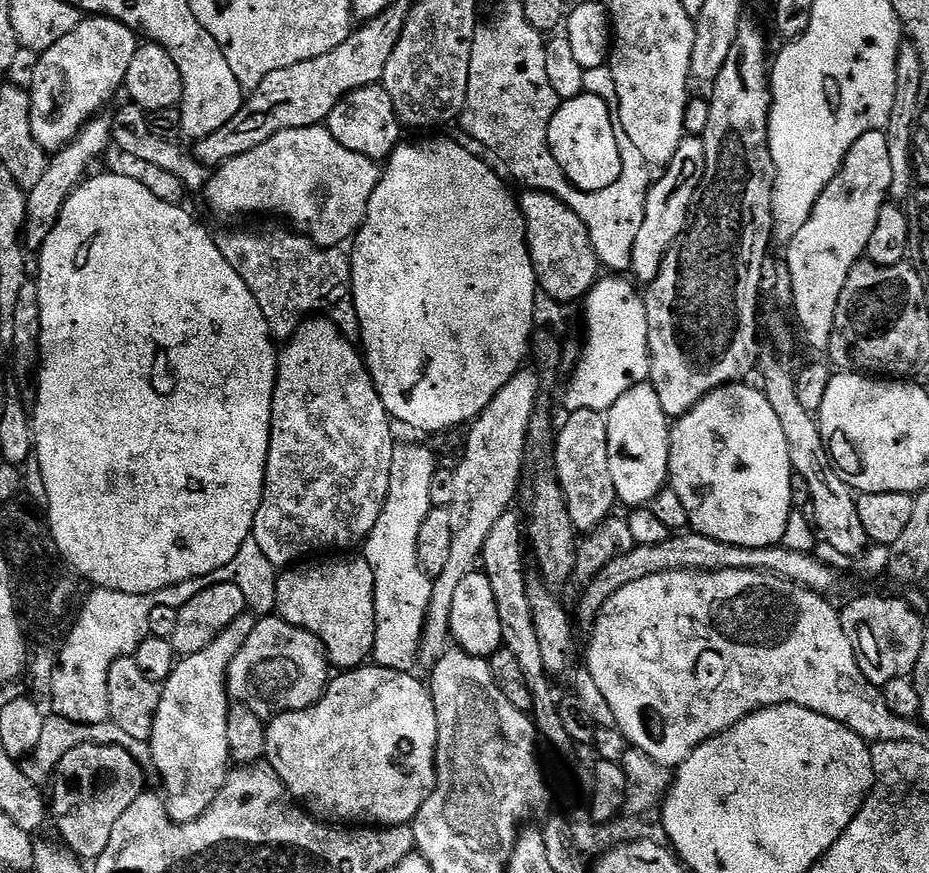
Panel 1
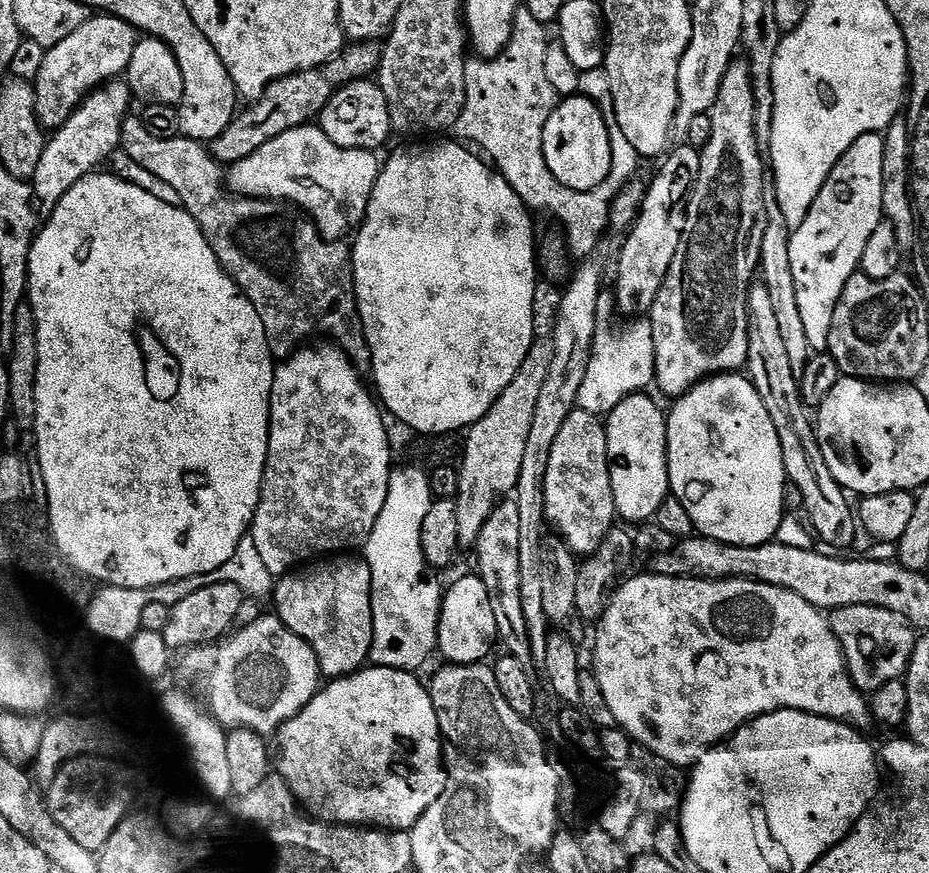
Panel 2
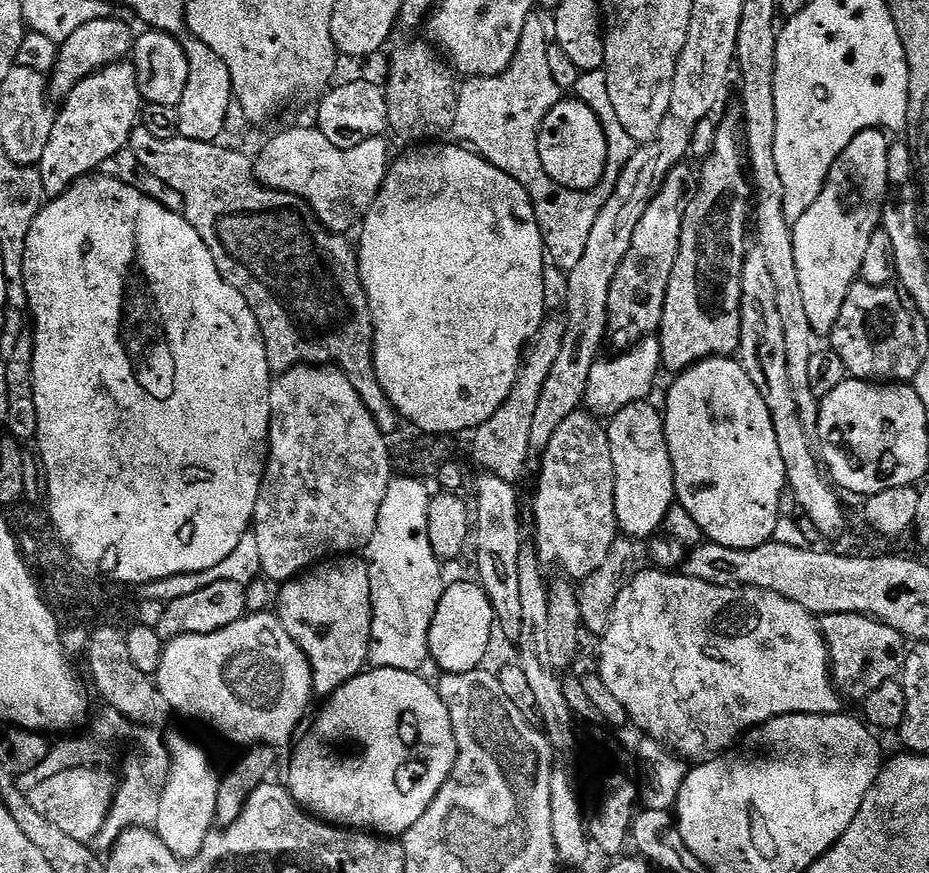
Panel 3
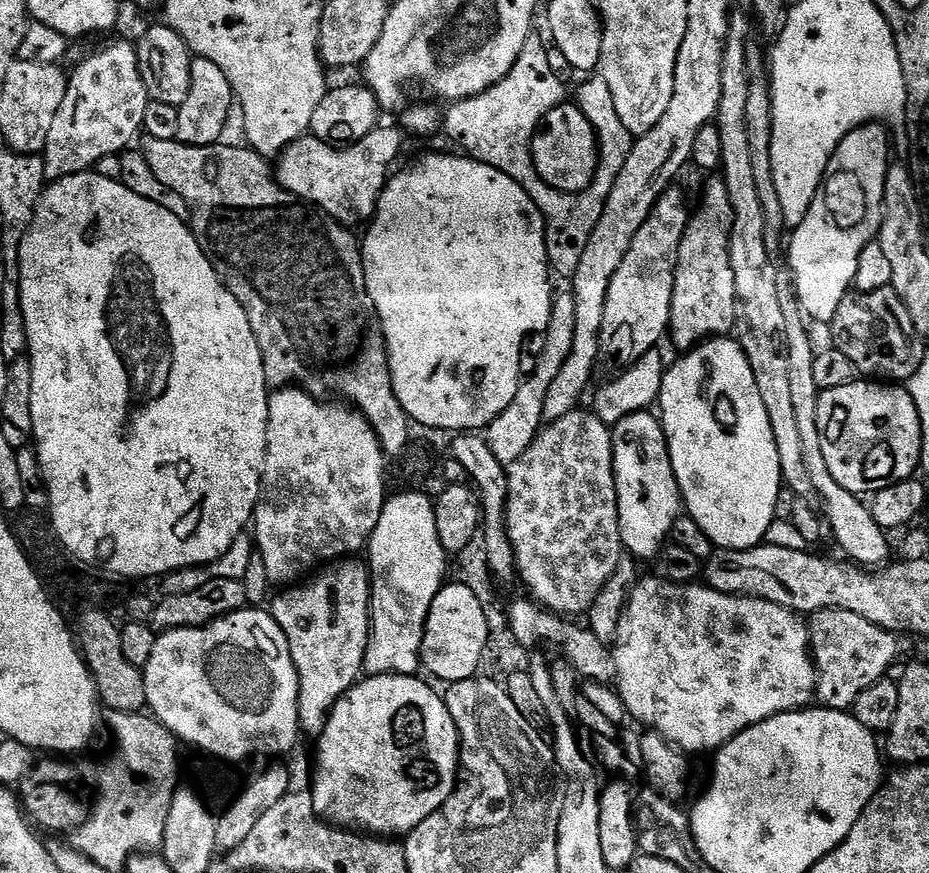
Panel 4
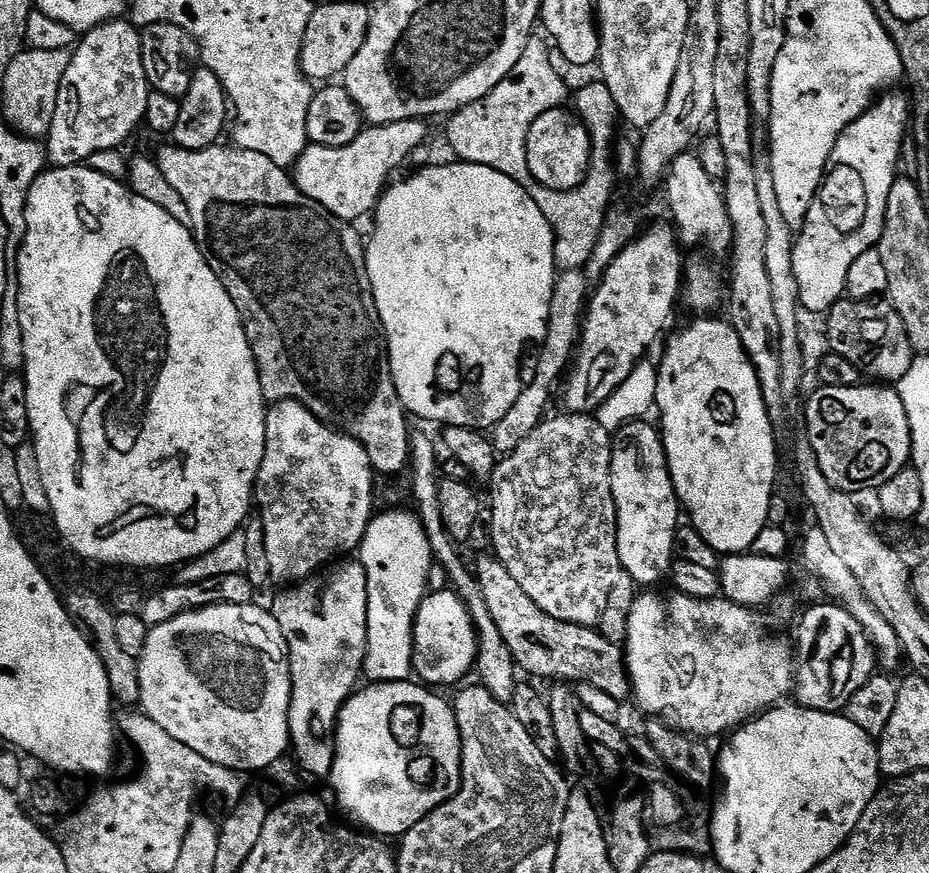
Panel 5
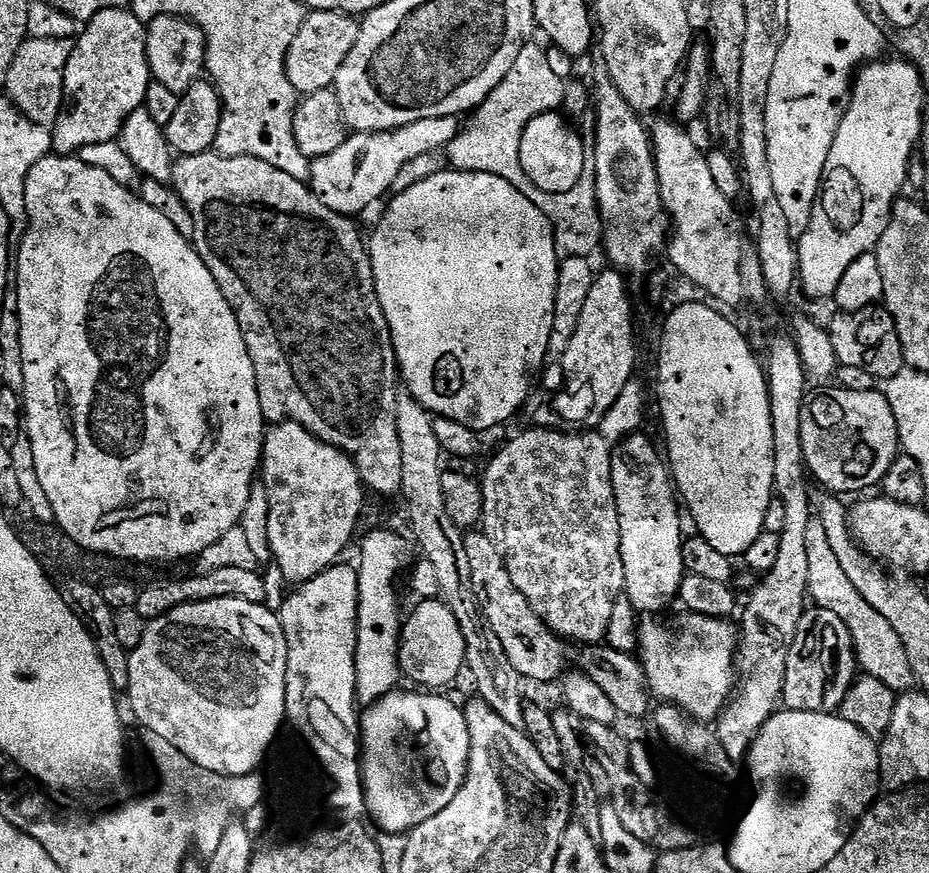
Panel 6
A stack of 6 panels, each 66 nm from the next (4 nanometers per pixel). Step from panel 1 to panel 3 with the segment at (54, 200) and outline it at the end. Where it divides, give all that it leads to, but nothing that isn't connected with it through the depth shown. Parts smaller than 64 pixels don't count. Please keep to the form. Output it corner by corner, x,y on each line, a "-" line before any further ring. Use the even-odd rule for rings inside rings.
131,63
107,64
105,68
100,68
92,76
78,82
78,86
70,90
70,94
62,101
55,113
50,130
50,142
46,142
46,150
42,153
38,165
45,197
61,196
71,184
95,173
100,163
117,156
120,151
124,150
132,129
137,127
141,107
142,101
136,81
136,72
133,71

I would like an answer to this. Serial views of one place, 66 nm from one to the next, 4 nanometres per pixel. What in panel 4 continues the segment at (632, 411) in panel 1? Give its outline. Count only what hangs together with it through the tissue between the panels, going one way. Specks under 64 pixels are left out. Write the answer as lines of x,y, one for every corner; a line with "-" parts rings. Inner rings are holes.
645,410
616,423
612,428
612,465
623,551
640,562
655,561
671,537
674,522
682,514
680,487
672,469
668,439
659,415

